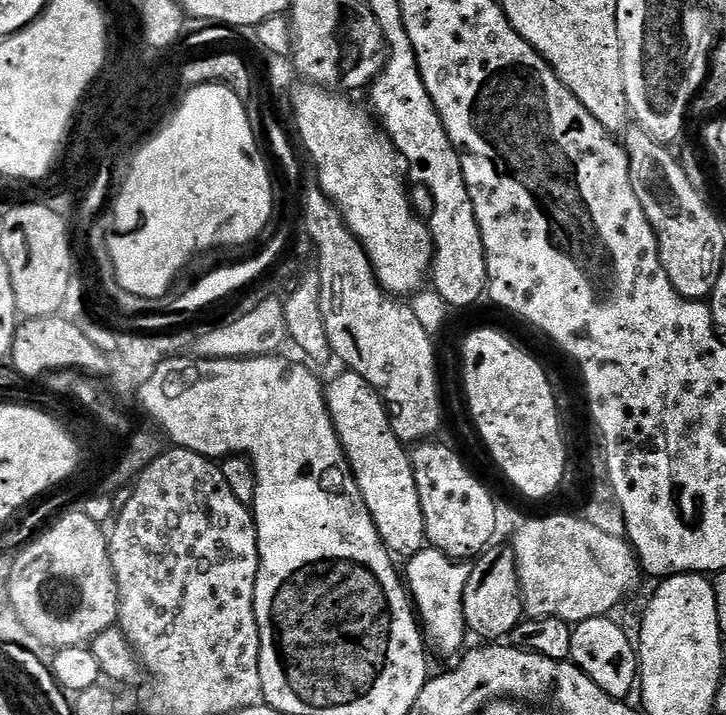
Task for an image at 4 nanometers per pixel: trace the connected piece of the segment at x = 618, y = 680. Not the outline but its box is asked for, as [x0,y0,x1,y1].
[570,616,640,698]

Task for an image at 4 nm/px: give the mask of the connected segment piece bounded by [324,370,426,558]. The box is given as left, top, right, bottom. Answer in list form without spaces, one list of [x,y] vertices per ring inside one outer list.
[[[347,370],[341,373],[341,376],[327,381],[324,401],[328,404],[332,425],[336,427],[340,445],[348,458],[348,467],[356,477],[374,526],[393,557],[407,558],[418,554],[426,547],[426,541],[422,502],[418,502],[418,486],[414,482],[409,449],[394,434],[392,417],[366,378]]]

